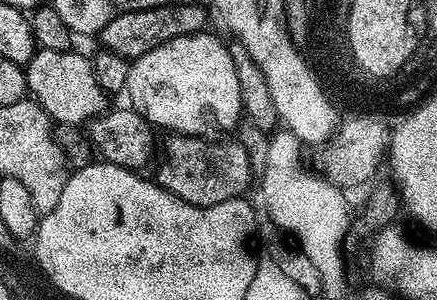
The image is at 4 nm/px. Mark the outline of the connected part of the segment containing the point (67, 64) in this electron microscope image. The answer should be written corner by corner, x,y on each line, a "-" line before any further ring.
38,49
33,52
29,62
24,64
25,86
33,102
49,114
54,124
88,124
106,110
107,96
99,85
93,72
92,58
80,55
77,49
56,51

